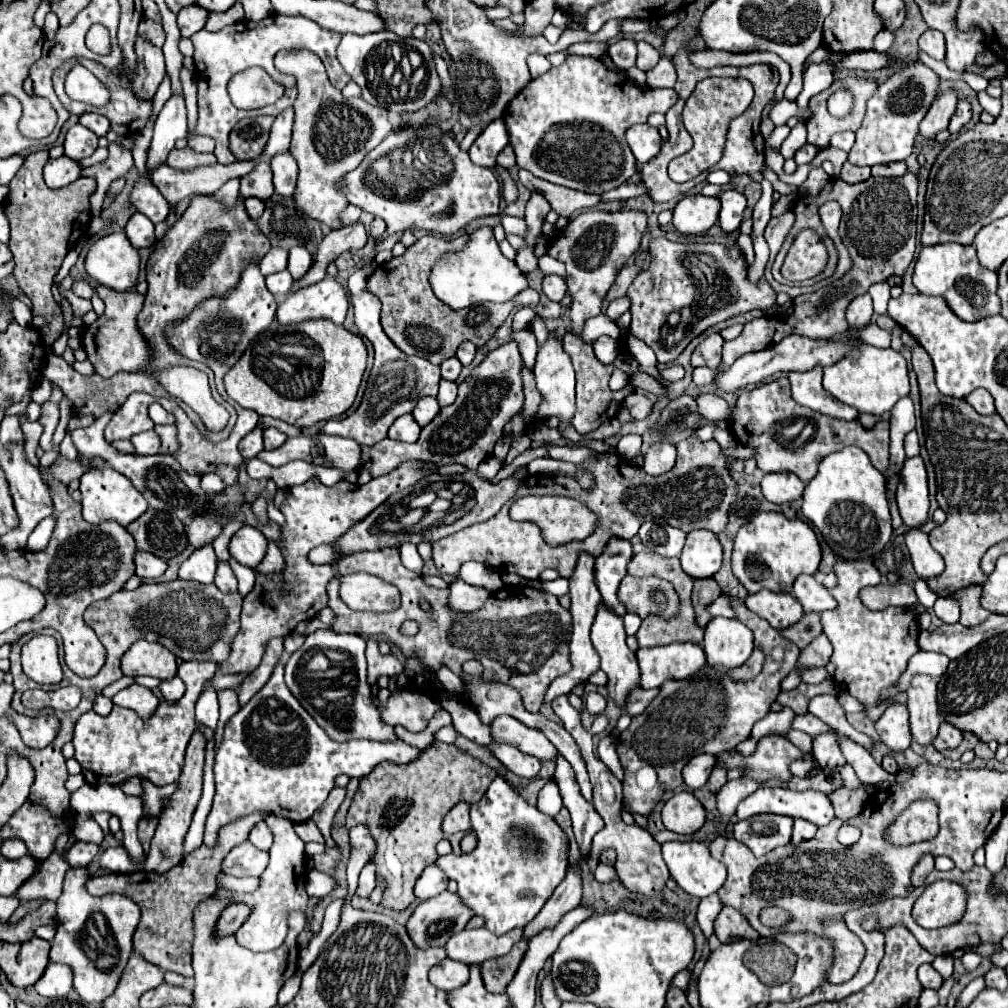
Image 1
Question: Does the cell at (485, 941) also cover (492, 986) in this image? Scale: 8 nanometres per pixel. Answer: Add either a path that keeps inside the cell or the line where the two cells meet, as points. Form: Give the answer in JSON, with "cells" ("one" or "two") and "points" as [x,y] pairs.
{"cells":"two","points":[[480,963],[491,958],[505,956],[519,940],[524,939]]}

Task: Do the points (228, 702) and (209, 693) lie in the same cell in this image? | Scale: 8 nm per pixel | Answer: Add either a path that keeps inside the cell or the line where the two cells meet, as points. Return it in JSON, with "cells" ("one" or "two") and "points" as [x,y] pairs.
{"cells":"two","points":[[217,730],[218,719],[220,716],[218,691]]}

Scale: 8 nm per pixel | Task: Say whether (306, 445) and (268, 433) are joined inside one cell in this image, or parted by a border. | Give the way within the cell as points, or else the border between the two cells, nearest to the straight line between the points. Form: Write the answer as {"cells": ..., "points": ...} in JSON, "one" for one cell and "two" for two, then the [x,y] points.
{"cells":"two","points":[[264,449],[275,450],[275,448],[280,448],[287,441],[287,438],[289,436]]}

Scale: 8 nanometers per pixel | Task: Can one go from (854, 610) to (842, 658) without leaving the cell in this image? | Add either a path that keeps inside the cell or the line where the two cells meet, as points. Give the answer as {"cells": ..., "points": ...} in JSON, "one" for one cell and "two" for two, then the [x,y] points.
{"cells":"one","points":[[849,634]]}

